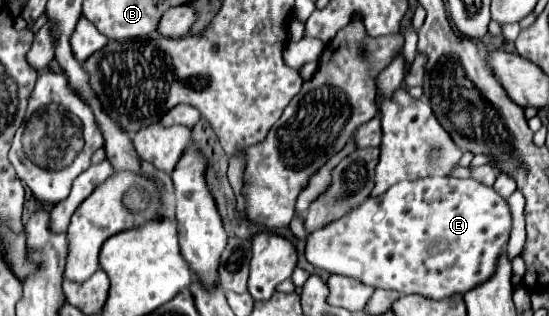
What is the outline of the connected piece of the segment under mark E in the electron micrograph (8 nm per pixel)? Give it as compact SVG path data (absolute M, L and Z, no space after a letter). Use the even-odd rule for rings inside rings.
M422 178L398 182L384 196L368 198L348 216L306 238L306 260L326 272L356 278L374 288L422 294L434 300L464 294L488 280L510 238L510 208L490 186L474 178Z

